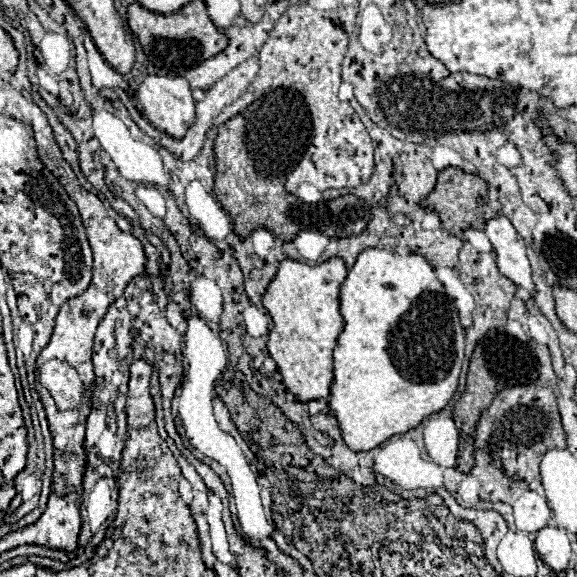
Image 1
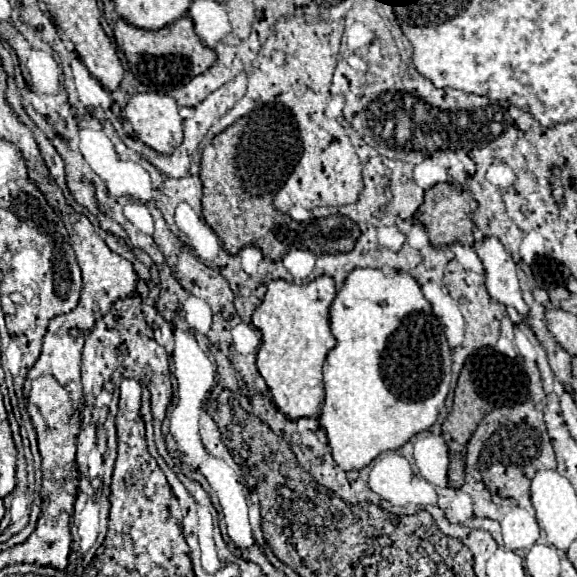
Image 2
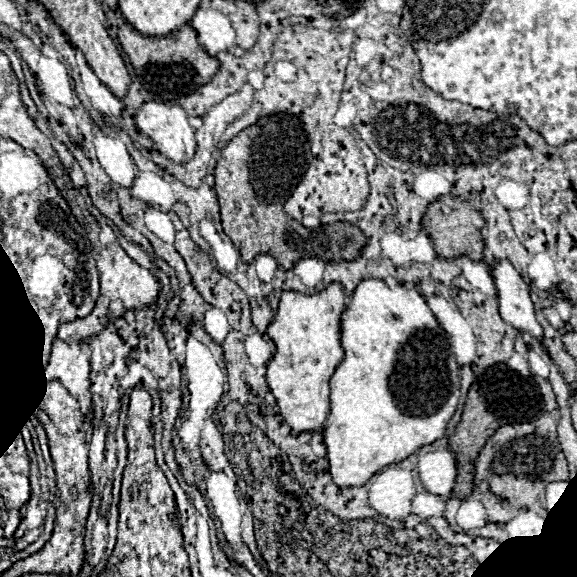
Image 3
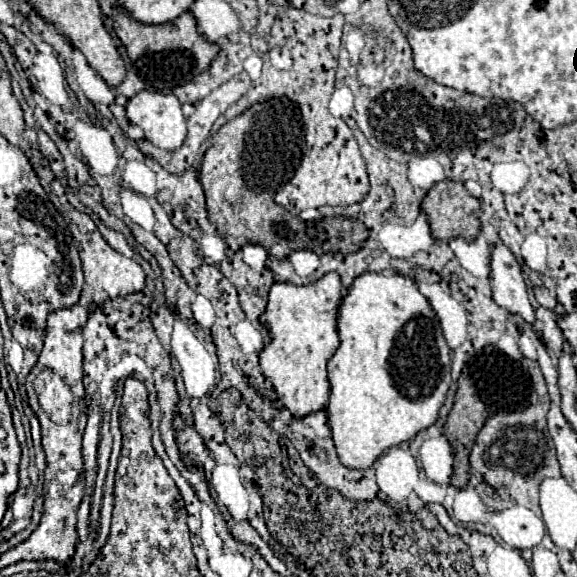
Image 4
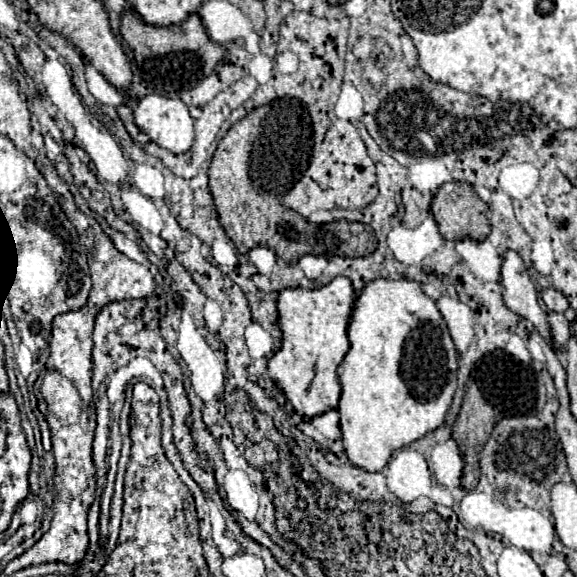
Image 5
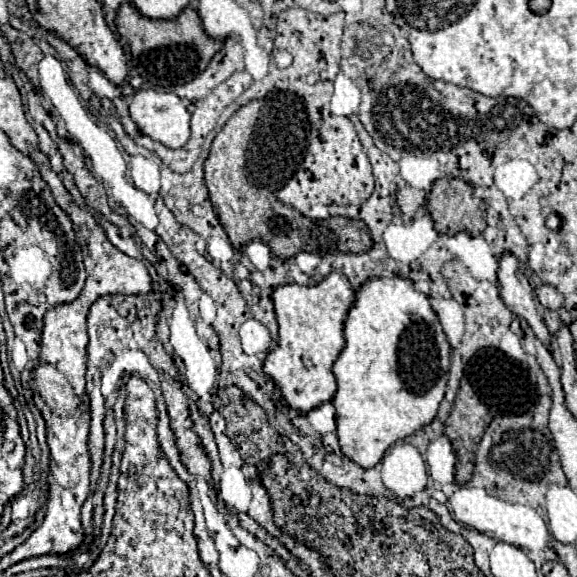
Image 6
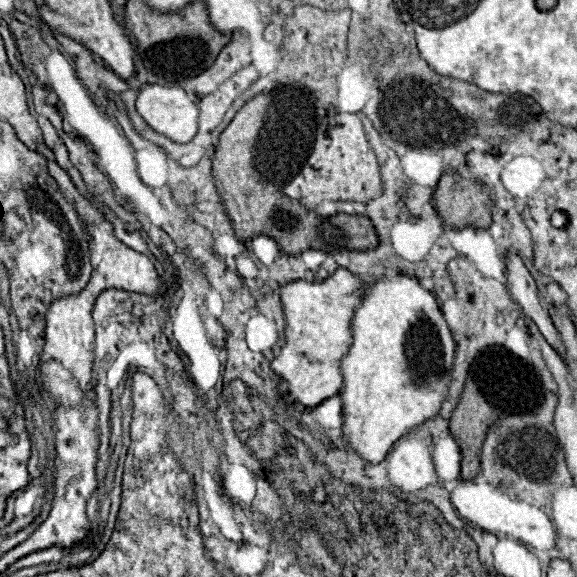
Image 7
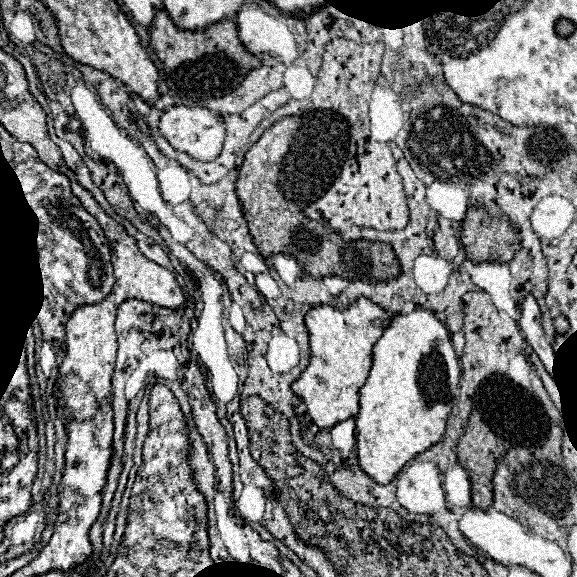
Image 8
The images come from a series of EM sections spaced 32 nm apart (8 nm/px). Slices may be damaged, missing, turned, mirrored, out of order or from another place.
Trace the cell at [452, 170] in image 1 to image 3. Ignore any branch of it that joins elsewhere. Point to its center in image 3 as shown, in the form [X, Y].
[455, 227]

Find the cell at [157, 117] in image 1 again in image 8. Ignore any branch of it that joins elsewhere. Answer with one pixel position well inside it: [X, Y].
[193, 130]

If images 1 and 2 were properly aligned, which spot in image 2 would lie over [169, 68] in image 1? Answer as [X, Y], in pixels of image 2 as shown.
[155, 87]

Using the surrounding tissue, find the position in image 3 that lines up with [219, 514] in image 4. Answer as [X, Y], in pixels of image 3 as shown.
[214, 524]

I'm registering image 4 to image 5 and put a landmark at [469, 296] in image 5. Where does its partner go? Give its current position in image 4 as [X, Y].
[462, 293]

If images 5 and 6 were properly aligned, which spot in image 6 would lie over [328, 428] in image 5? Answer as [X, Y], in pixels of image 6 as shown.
[320, 424]

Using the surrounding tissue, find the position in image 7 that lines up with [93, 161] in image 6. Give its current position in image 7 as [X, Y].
[99, 156]

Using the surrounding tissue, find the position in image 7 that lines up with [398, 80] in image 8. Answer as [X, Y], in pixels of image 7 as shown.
[366, 49]

